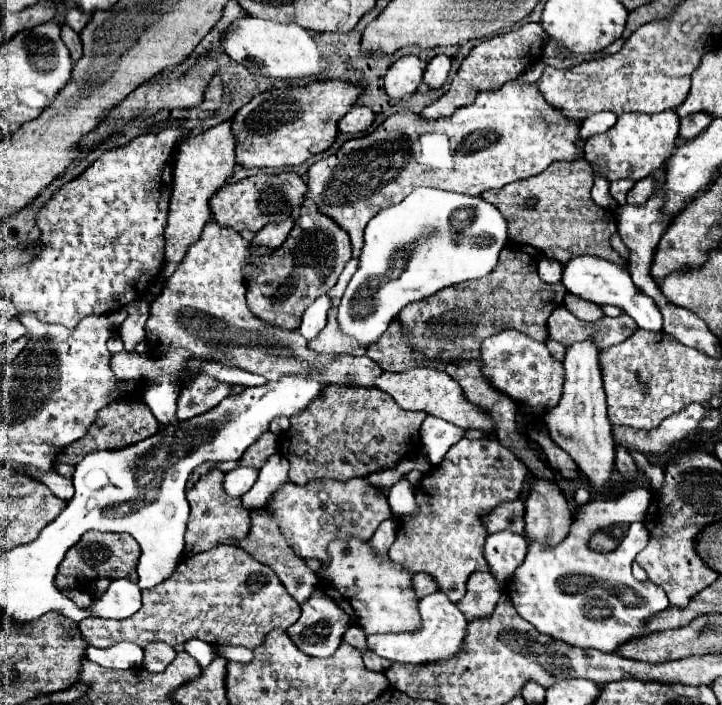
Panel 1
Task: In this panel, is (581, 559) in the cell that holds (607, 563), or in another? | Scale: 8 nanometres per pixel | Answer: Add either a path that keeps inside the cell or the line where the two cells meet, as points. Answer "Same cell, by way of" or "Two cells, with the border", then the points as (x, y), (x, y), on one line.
Same cell, by way of (593, 556)

